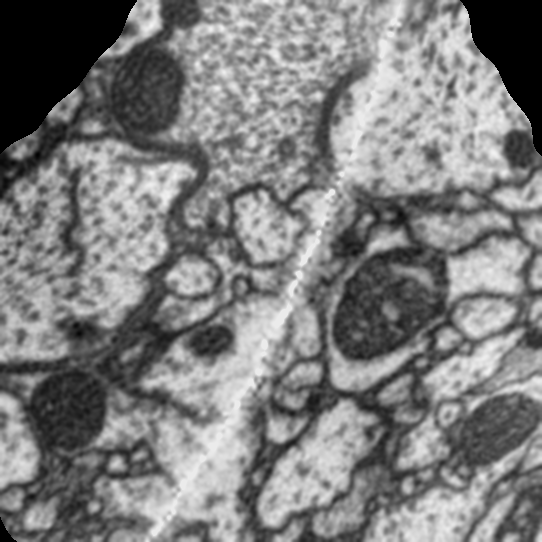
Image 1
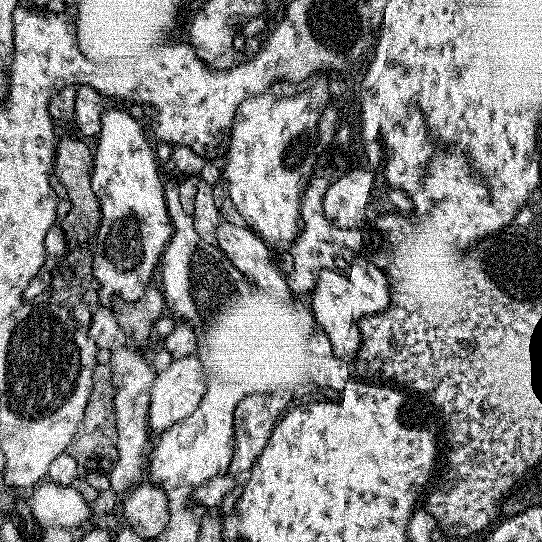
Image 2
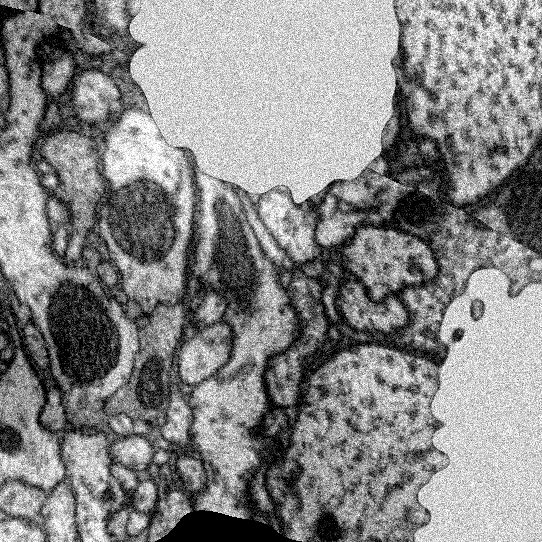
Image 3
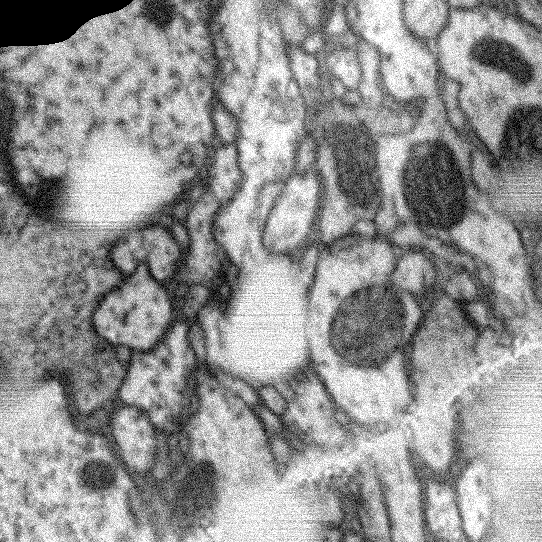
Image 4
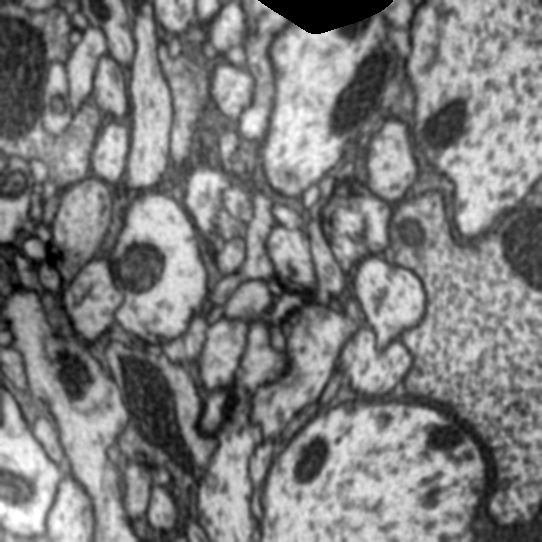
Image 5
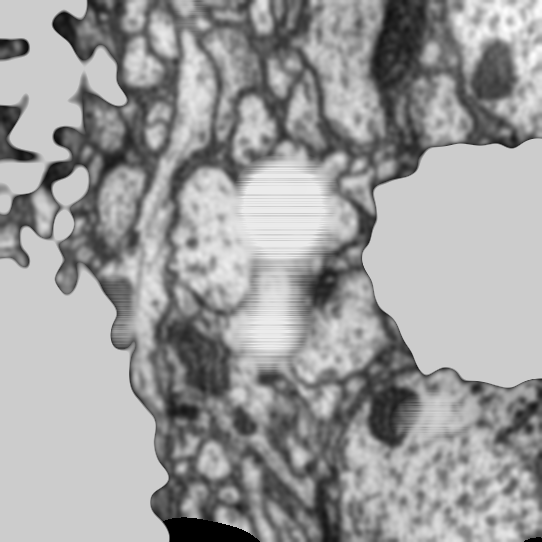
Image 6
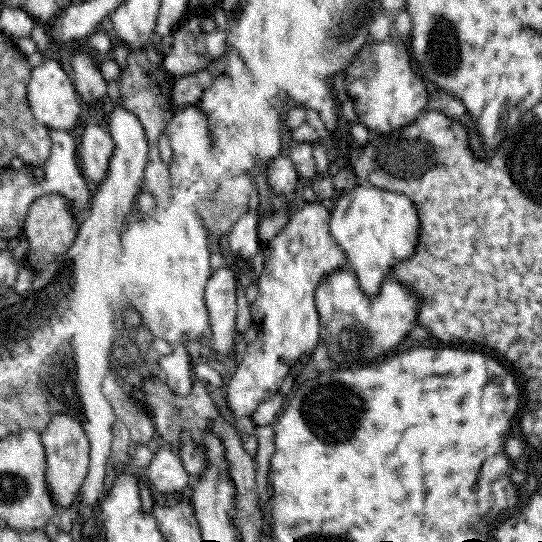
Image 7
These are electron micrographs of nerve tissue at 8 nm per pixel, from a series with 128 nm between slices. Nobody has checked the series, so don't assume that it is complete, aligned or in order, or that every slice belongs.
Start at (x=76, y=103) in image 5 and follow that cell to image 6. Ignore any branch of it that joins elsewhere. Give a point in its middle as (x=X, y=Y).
(x=132, y=20)

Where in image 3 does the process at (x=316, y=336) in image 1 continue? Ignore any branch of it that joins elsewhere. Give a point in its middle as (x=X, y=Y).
(x=294, y=229)

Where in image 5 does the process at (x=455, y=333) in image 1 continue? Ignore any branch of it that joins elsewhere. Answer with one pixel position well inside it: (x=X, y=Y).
(x=253, y=297)

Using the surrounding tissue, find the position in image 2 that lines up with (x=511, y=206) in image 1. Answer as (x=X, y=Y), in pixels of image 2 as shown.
(x=215, y=498)

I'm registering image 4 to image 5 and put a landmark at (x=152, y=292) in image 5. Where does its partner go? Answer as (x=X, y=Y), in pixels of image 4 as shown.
(x=345, y=299)

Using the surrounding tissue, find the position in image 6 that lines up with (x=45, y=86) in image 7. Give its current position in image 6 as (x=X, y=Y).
(x=127, y=60)

